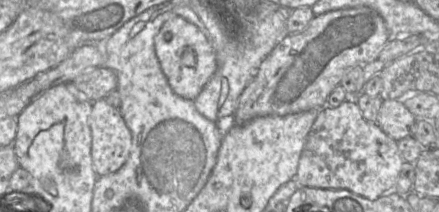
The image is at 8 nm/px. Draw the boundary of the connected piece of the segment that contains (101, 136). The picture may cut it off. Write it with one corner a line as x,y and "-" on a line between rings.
98,100
92,103
89,116
91,158
98,177
117,172
127,162
132,135
120,111

